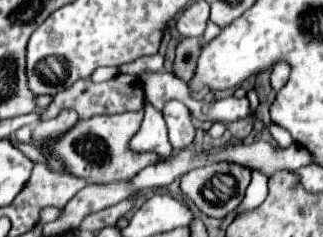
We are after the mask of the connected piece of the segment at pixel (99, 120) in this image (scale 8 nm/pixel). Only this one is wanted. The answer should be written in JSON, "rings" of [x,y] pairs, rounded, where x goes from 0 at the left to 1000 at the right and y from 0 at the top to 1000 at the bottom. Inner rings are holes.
{"rings":[[[443,468],[375,485],[288,485],[288,502],[245,502],[195,578],[152,603],[139,646],[183,671],[207,730],[245,738],[276,772],[337,772],[356,755],[406,755],[443,705],[492,679],[480,646],[418,646],[399,629],[399,586],[424,561],[443,511]]]}

